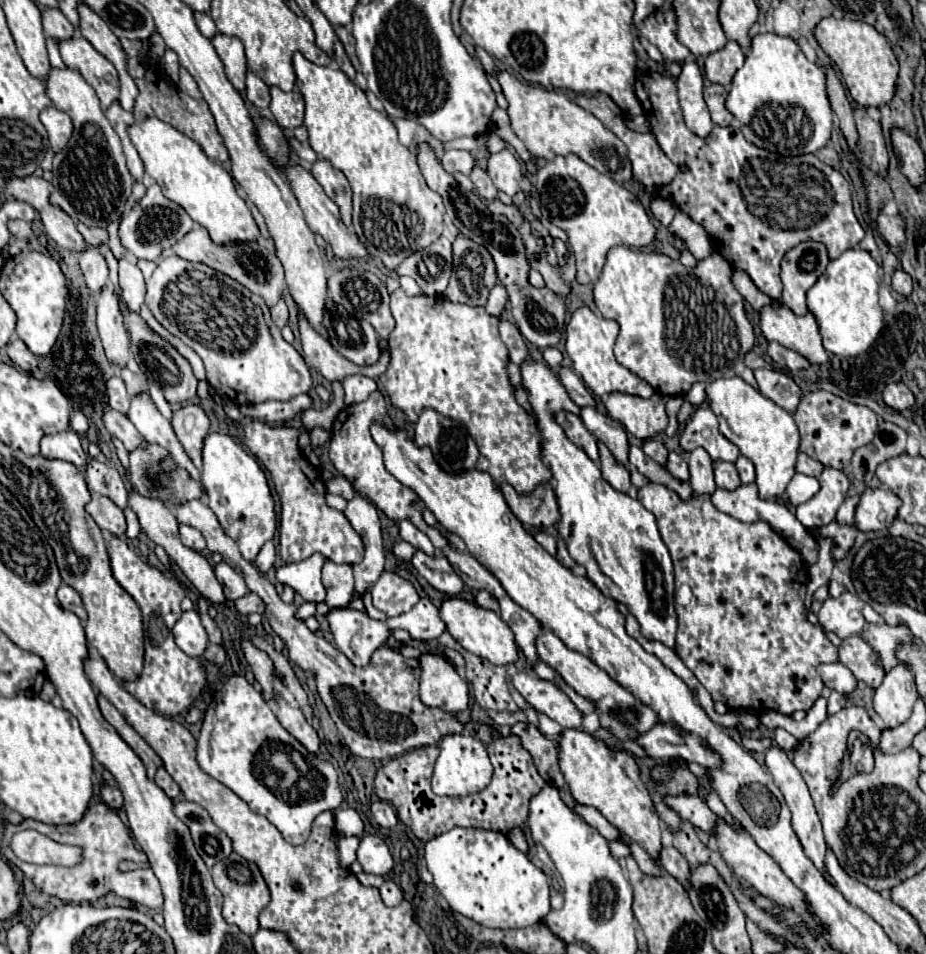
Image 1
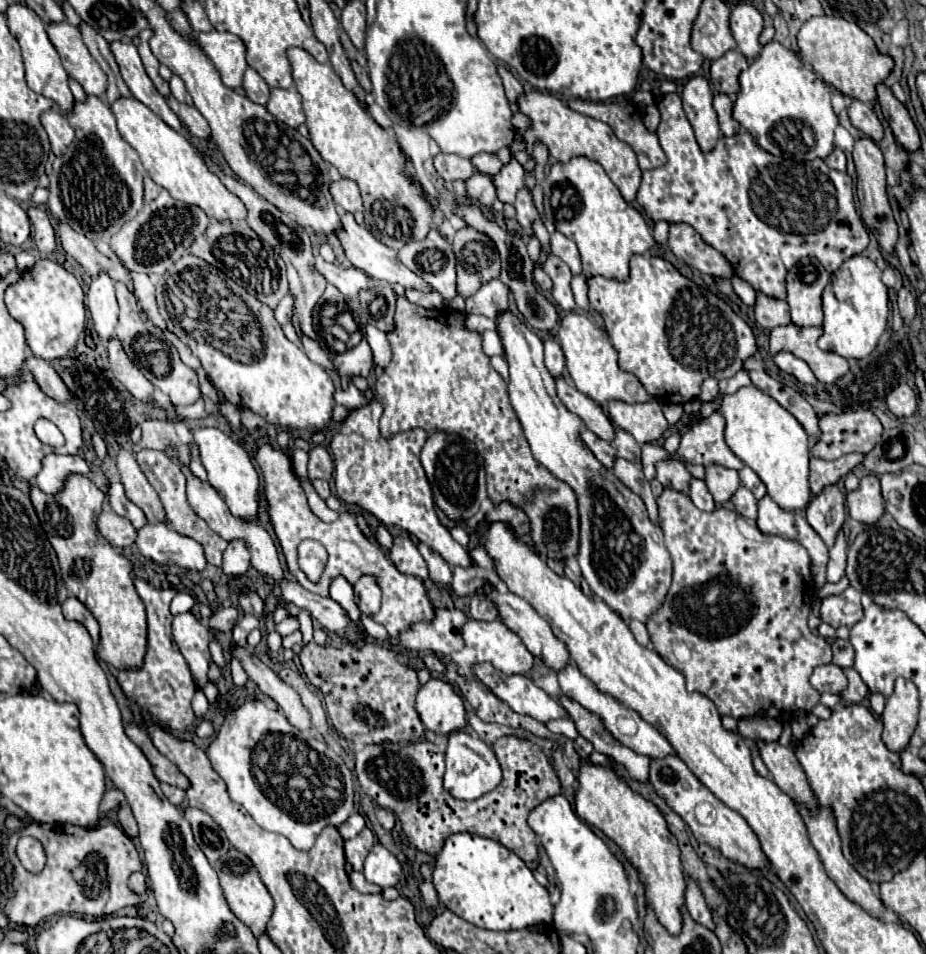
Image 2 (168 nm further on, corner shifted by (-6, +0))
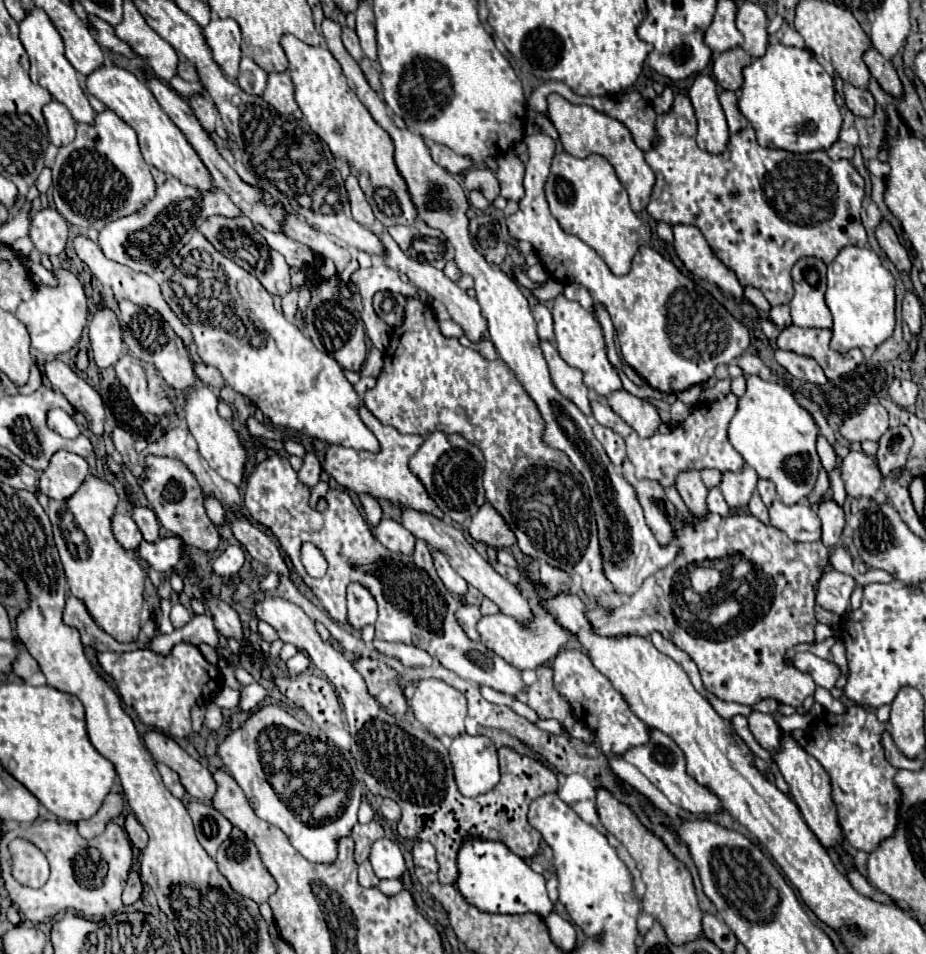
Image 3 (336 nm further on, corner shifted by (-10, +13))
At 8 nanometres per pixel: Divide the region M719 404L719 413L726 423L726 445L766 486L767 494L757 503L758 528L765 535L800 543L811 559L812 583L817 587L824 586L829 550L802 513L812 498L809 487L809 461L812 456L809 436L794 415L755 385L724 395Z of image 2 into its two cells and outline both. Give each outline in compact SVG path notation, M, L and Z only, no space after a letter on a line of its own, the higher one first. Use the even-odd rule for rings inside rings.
M752 384L741 387L734 394L724 395L719 404L719 413L726 423L724 441L730 451L760 477L767 495L781 510L804 512L812 498L809 487L812 454L809 436L796 417Z
M769 495L758 501L758 528L765 535L783 537L800 543L811 559L812 583L824 586L829 561L829 550L824 541L809 526L804 513L783 511Z

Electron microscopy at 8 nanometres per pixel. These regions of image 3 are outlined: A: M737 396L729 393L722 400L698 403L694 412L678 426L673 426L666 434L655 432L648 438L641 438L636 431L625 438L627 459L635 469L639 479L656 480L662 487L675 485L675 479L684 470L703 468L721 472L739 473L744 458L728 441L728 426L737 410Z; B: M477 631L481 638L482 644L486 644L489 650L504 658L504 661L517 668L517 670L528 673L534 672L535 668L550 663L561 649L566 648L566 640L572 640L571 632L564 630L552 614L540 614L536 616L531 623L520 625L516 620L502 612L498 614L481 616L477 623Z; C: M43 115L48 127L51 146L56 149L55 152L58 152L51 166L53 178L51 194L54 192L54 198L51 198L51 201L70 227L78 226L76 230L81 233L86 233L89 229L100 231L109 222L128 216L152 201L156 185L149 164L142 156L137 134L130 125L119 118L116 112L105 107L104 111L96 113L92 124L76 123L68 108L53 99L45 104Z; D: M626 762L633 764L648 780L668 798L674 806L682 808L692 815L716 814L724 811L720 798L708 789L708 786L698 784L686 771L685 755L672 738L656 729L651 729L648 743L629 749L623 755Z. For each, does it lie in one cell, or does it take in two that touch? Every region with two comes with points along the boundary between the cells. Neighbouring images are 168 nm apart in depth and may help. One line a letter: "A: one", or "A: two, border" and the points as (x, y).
A: one
B: one
C: two, border (77, 123), (73, 138), (67, 144), (55, 148)
D: one

